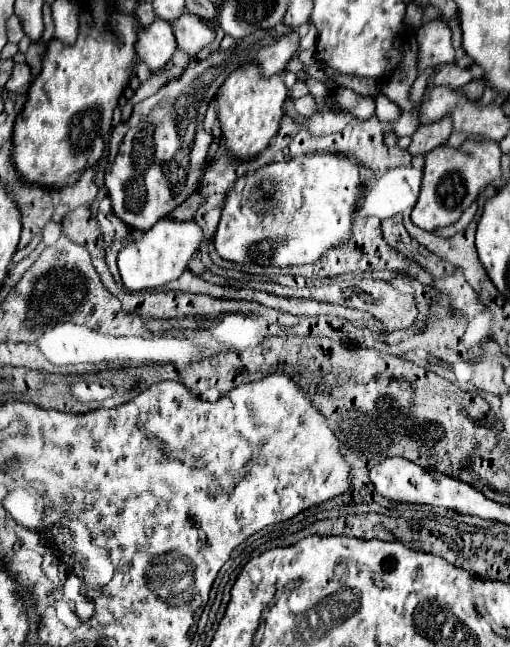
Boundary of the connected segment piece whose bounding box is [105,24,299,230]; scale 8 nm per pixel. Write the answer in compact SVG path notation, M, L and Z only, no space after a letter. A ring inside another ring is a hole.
M285 24L273 26L271 30L255 30L255 34L249 34L247 38L237 42L233 48L217 50L215 54L211 54L211 58L203 58L203 62L189 60L179 78L169 80L157 94L135 104L135 110L133 110L131 118L127 120L129 130L125 132L125 136L119 144L119 152L117 152L113 164L105 172L105 186L107 186L109 198L111 198L113 212L127 226L131 226L135 230L149 230L157 220L165 218L173 208L177 208L183 200L187 200L197 190L201 174L207 166L207 150L209 150L213 136L203 128L203 118L205 118L205 110L207 110L209 102L217 94L223 80L243 64L257 64L265 78L279 74L285 70L287 62L293 56L297 56L297 44L299 44L297 32Z

